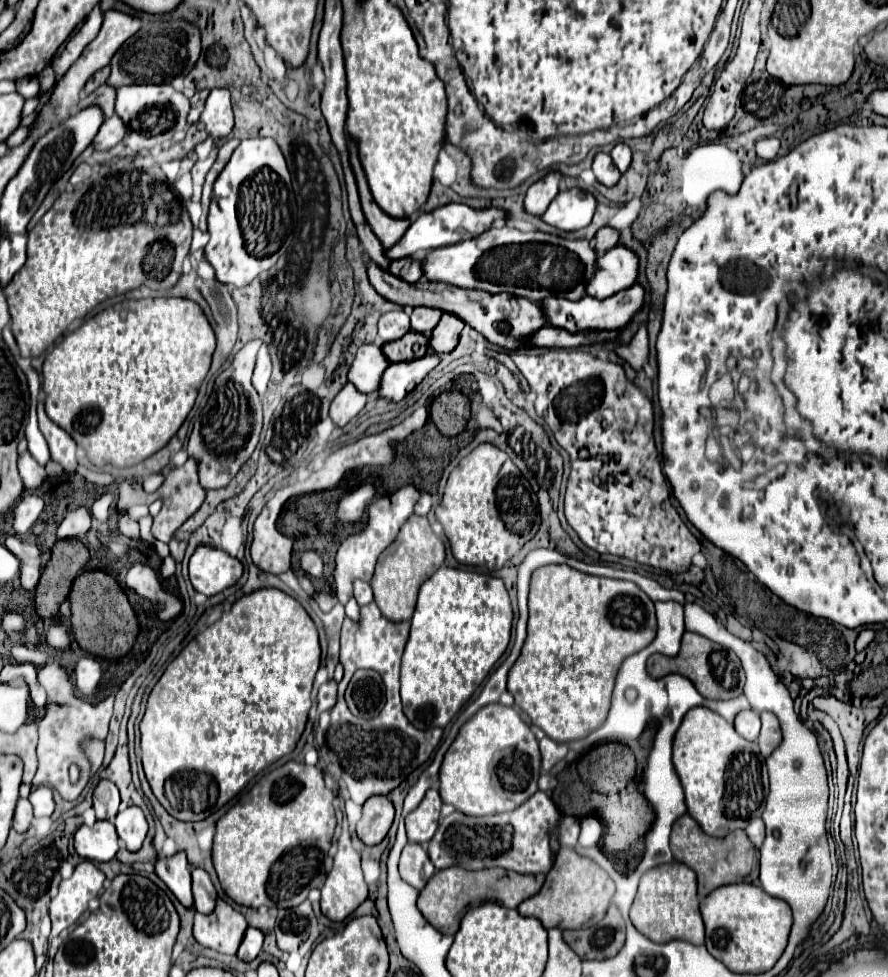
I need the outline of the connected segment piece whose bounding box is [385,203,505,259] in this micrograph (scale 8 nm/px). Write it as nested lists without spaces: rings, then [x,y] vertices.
[[[449,203],[449,205],[443,205],[443,207],[437,207],[431,213],[419,215],[409,225],[409,229],[405,231],[405,235],[391,249],[385,249],[385,257],[389,257],[389,259],[419,257],[421,251],[427,253],[427,251],[433,251],[437,247],[459,243],[463,239],[473,239],[473,237],[481,235],[483,231],[487,231],[495,219],[505,219],[505,211],[495,209],[495,207],[475,211],[475,209],[471,209],[467,205],[461,205],[461,203]]]

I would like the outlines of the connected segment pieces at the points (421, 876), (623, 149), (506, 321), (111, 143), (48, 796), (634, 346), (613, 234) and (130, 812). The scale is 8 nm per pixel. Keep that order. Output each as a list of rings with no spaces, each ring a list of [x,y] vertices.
[[[407,843],[401,853],[399,873],[401,873],[403,881],[407,881],[417,891],[421,891],[427,885],[429,877],[435,873],[435,867],[433,867],[427,851],[421,845]]]
[[[617,143],[611,151],[611,159],[617,165],[617,169],[621,173],[625,173],[629,169],[629,163],[631,163],[631,149],[625,143]]]
[[[367,261],[367,275],[371,285],[379,295],[383,295],[387,301],[393,301],[403,307],[433,307],[443,313],[453,313],[461,317],[467,325],[471,325],[475,331],[479,331],[485,339],[489,339],[495,345],[501,345],[505,349],[519,349],[527,347],[525,337],[533,335],[537,329],[541,329],[547,321],[537,303],[531,303],[529,299],[523,297],[513,297],[509,293],[485,293],[485,291],[471,291],[471,289],[457,289],[453,285],[445,283],[427,283],[427,281],[417,281],[417,283],[405,283],[393,275],[389,275],[385,269],[373,265],[373,261]]]
[[[113,115],[113,117],[105,119],[105,123],[101,125],[97,137],[93,139],[93,145],[99,151],[109,151],[111,147],[115,147],[117,143],[123,141],[123,137],[125,137],[127,131],[129,129],[125,129],[125,121],[121,121],[121,117]]]
[[[47,785],[35,787],[29,795],[29,801],[33,805],[35,817],[51,817],[53,809],[55,809],[55,801],[53,801],[53,791]]]
[[[639,325],[637,333],[633,335],[633,339],[627,345],[617,345],[615,347],[617,355],[621,359],[625,359],[635,371],[643,369],[643,363],[647,361],[649,355],[649,345],[647,345],[647,329],[645,325]]]
[[[609,227],[599,229],[597,235],[595,235],[595,249],[597,249],[597,253],[609,251],[613,245],[617,245],[617,239],[619,239],[619,233],[615,229],[609,229]]]
[[[127,807],[119,811],[115,817],[115,829],[129,851],[139,851],[147,835],[147,821],[143,811],[139,807]]]

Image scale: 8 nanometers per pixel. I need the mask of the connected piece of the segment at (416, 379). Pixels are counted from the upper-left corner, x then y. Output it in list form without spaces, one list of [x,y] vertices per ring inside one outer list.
[[[427,353],[421,359],[407,363],[393,363],[381,375],[381,385],[377,389],[377,399],[385,399],[389,403],[399,403],[409,391],[413,391],[423,377],[439,363],[439,357]]]

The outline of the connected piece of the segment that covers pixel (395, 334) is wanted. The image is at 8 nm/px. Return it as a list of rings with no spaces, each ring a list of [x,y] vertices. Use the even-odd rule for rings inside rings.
[[[391,311],[379,319],[379,339],[383,343],[401,339],[409,331],[409,311]]]

